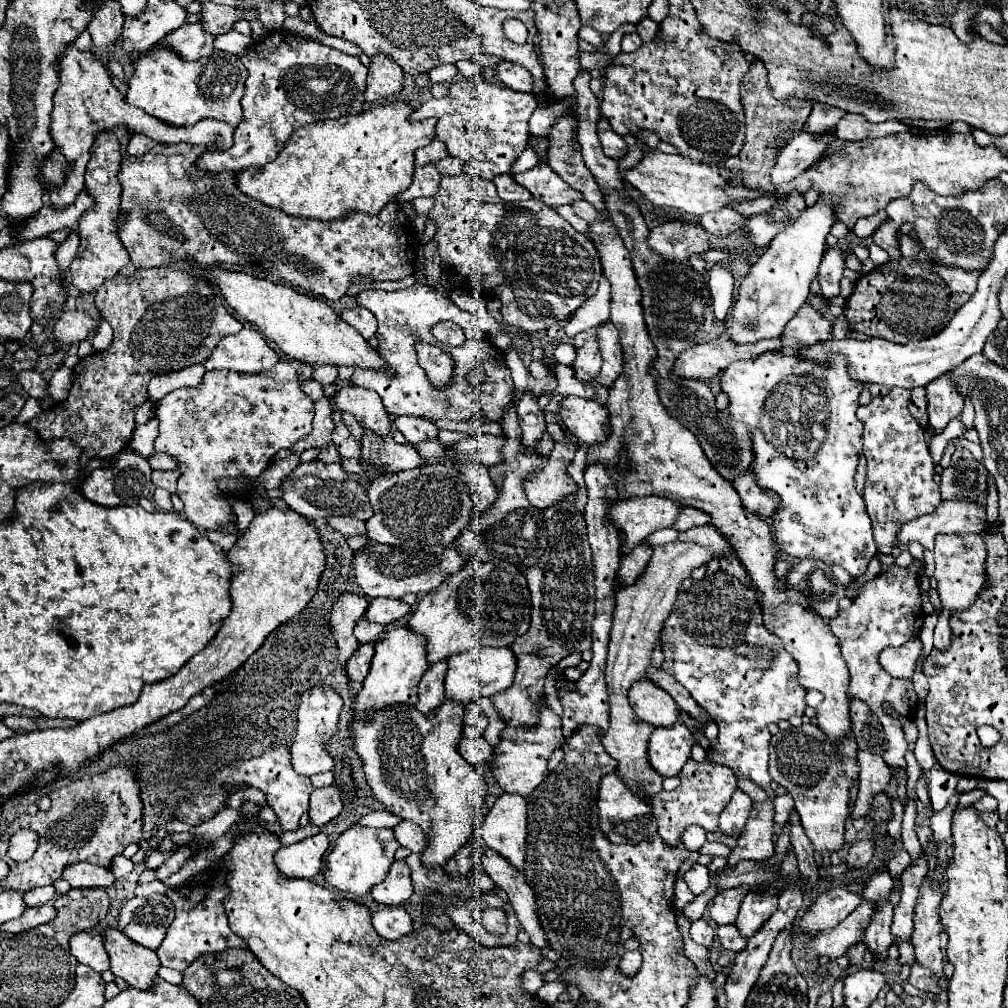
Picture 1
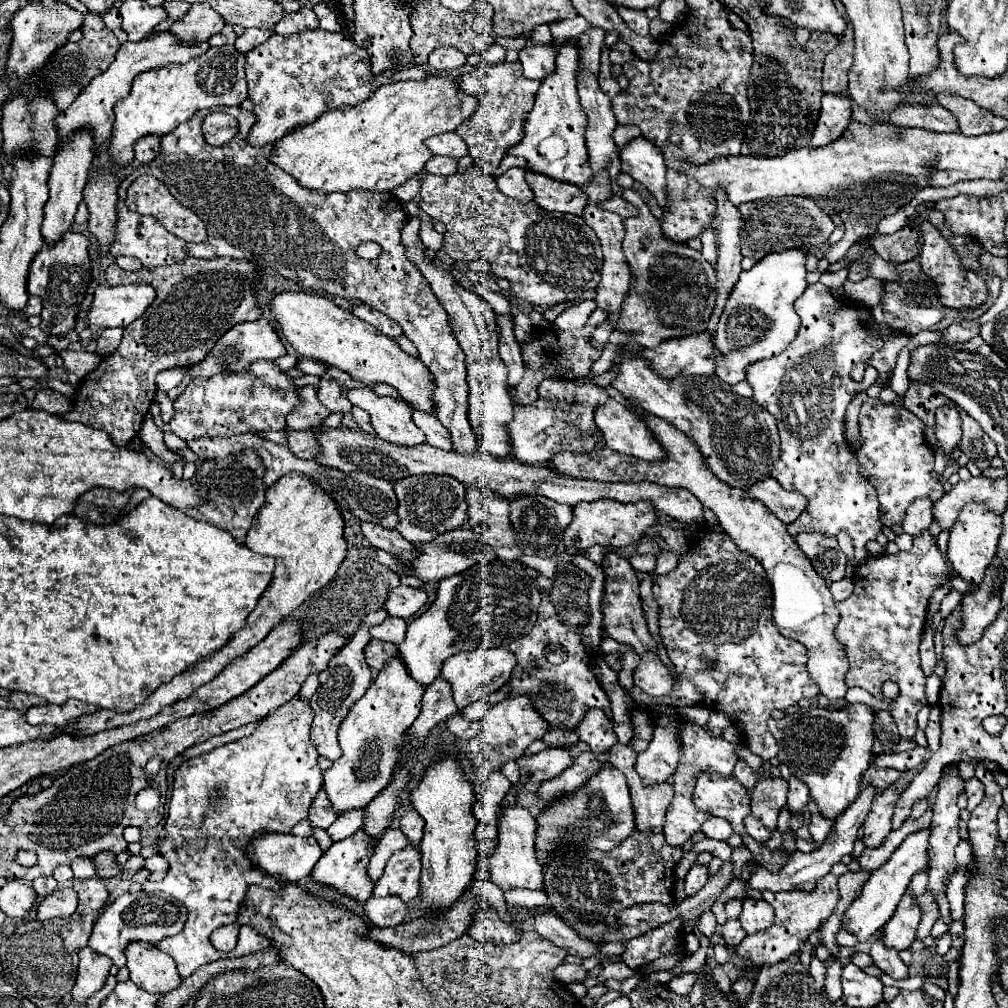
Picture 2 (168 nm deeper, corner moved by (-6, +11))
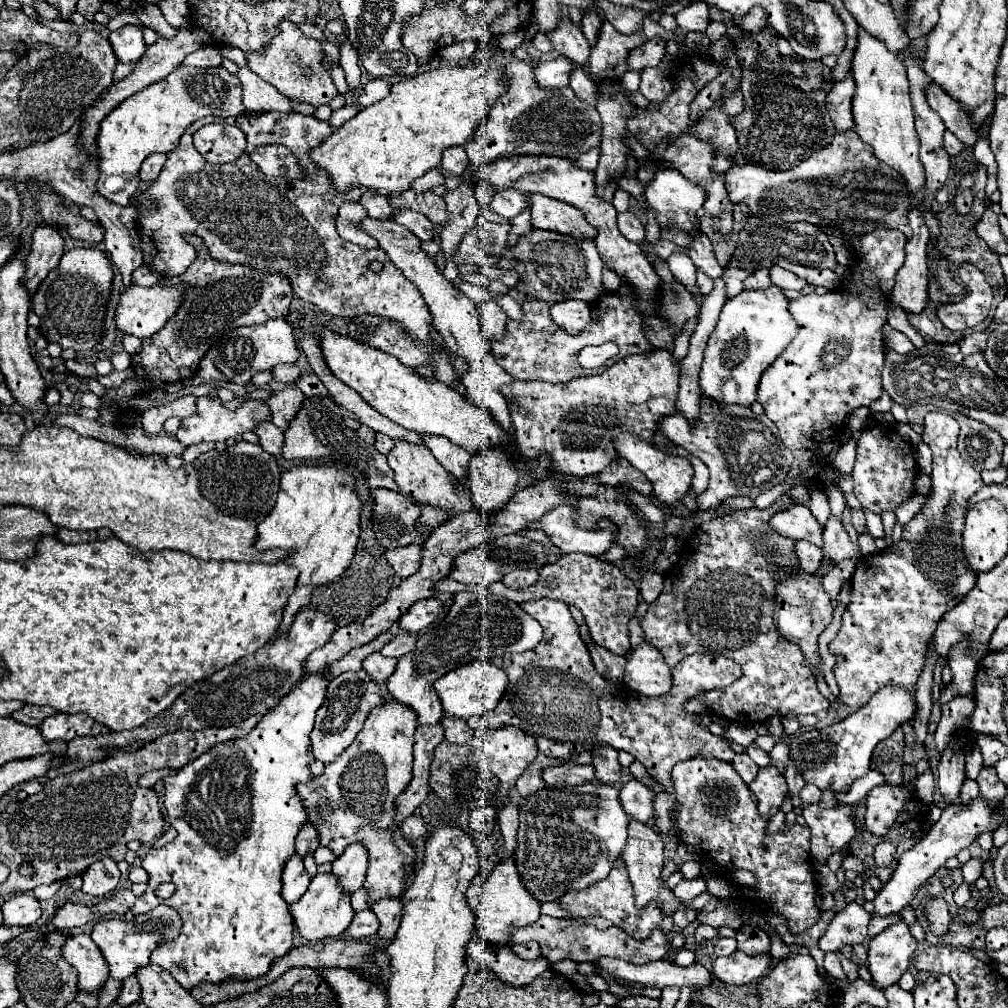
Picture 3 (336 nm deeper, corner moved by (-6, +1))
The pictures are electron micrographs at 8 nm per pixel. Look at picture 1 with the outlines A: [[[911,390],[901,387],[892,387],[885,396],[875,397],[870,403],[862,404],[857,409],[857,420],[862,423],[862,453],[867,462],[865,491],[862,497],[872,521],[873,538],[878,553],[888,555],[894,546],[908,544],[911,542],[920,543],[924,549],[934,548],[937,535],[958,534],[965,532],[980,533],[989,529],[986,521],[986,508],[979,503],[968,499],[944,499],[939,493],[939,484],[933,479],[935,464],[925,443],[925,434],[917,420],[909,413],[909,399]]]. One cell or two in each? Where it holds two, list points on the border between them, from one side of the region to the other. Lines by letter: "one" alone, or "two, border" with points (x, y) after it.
A: two, border (941, 499), (940, 503), (931, 512), (909, 520), (898, 531), (896, 544)

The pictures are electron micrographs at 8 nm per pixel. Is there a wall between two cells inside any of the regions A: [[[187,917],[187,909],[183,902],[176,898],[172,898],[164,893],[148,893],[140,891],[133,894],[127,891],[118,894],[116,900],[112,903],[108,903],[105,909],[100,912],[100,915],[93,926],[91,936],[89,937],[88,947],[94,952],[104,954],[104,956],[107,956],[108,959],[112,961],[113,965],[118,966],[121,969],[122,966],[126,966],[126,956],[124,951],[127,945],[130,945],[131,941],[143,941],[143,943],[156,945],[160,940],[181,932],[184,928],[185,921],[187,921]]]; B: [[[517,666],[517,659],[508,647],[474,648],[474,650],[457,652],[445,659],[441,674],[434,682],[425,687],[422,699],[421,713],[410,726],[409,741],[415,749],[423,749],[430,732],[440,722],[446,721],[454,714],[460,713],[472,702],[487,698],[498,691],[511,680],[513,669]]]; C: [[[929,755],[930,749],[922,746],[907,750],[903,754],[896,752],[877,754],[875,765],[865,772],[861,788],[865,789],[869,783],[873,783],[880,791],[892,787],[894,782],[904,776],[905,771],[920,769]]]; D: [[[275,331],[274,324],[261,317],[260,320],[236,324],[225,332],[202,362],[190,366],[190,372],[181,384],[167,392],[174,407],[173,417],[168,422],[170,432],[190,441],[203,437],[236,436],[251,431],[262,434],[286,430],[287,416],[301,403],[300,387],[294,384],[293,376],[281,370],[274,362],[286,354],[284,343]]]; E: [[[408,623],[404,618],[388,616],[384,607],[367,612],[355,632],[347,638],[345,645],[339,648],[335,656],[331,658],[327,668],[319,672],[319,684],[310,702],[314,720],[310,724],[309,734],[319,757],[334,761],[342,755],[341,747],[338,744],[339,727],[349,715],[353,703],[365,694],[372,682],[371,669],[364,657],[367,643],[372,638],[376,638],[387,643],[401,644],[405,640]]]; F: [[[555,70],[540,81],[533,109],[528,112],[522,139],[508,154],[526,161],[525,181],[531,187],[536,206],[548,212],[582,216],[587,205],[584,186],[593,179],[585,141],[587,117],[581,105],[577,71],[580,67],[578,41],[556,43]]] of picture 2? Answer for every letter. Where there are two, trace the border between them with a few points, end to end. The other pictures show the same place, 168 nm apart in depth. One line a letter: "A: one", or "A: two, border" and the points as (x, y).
A: one
B: two, border (440, 674), (450, 685), (451, 698), (460, 710)
C: two, border (873, 766), (877, 768), (885, 766), (895, 767), (904, 771)
D: two, border (273, 361), (256, 359), (240, 371), (226, 370), (208, 377), (197, 375), (173, 401)
E: two, border (387, 615), (380, 623), (369, 628), (369, 634), (372, 637)
F: two, border (526, 167), (541, 174), (549, 175), (554, 179), (575, 183), (583, 187)

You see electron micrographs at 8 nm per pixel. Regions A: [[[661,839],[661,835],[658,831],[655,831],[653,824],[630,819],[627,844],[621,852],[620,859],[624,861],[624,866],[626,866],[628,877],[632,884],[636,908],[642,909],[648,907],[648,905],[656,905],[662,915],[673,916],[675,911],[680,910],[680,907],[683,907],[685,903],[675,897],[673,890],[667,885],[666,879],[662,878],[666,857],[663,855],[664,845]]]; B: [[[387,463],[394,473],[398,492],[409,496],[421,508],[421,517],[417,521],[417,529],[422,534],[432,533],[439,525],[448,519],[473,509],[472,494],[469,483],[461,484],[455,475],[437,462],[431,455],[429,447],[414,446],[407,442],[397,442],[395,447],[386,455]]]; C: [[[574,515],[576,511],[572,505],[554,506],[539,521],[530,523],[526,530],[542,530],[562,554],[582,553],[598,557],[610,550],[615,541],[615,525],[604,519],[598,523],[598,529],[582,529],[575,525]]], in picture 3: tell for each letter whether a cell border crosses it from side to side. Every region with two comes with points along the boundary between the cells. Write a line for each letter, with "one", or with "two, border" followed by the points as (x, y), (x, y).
A: one
B: two, border (419, 505), (439, 507), (447, 519)
C: one

